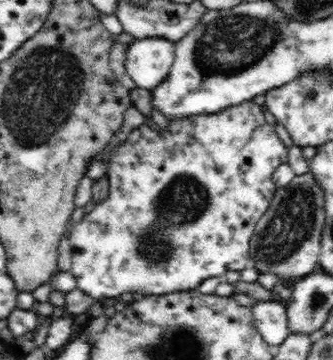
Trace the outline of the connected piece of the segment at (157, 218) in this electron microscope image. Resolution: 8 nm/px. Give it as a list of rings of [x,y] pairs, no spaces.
[[[253,101],[243,102],[238,103],[237,106],[226,107],[225,110],[218,111],[217,114],[205,114],[201,117],[178,118],[176,121],[167,123],[166,128],[159,127],[159,129],[152,129],[144,123],[131,131],[127,137],[125,145],[119,147],[118,150],[115,150],[114,153],[111,154],[110,169],[107,170],[107,176],[110,183],[110,190],[108,191],[107,199],[101,201],[101,203],[99,203],[93,211],[85,214],[83,219],[81,219],[77,225],[70,228],[69,234],[67,234],[72,253],[71,274],[75,277],[75,280],[77,280],[78,290],[81,292],[85,291],[87,295],[91,295],[91,297],[94,297],[98,301],[101,301],[106,297],[123,297],[124,293],[131,293],[137,298],[152,295],[158,296],[173,292],[197,290],[199,285],[201,285],[205,279],[213,279],[213,277],[222,279],[228,271],[241,272],[244,269],[253,268],[254,264],[250,262],[250,240],[255,234],[257,223],[263,219],[263,215],[266,215],[268,208],[271,207],[272,200],[274,199],[274,195],[278,189],[273,181],[273,174],[275,173],[278,165],[288,161],[288,147],[286,147],[281,138],[279,138],[279,134],[275,131],[274,125],[269,125],[269,123],[265,121],[265,117],[263,117],[263,110],[264,109],[261,109],[259,104],[256,104]]]

